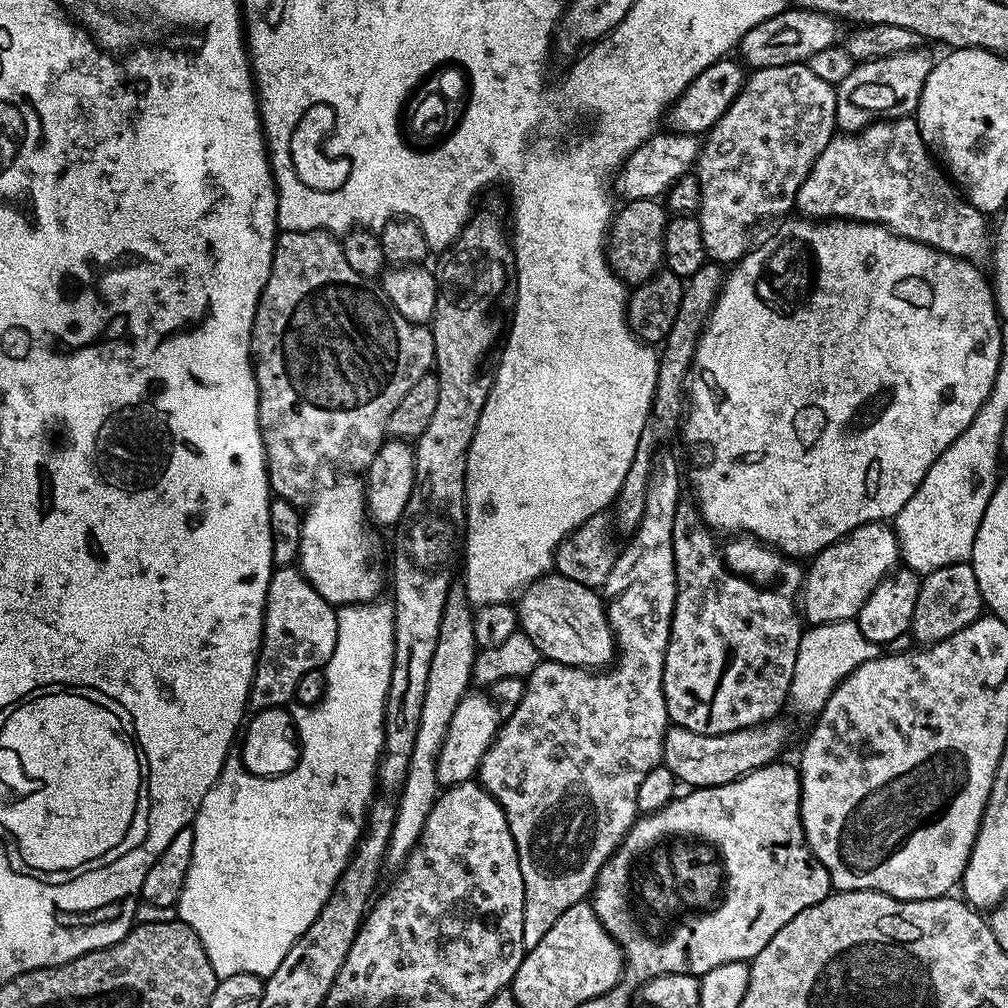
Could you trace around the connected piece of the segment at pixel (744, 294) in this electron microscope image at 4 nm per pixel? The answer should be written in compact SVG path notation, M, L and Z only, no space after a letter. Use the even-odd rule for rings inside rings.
M807 218L795 219L785 219L783 221L785 224L772 237L767 237L763 241L766 245L766 258L770 260L770 264L743 264L738 260L727 269L720 294L712 308L712 313L708 316L708 322L697 342L696 352L693 354L692 367L687 378L686 419L683 421L682 431L684 430L684 444L688 447L689 456L686 480L687 483L689 480L696 487L694 503L699 508L700 516L709 528L720 534L754 536L757 540L763 540L765 544L779 548L786 556L811 558L826 546L833 544L835 540L841 540L844 535L854 531L858 526L891 521L898 514L898 510L902 510L902 506L906 506L906 502L910 502L914 490L918 490L922 478L926 478L926 470L930 470L930 466L934 466L934 462L942 454L942 450L946 450L946 446L950 446L950 442L954 442L958 438L958 434L962 434L962 430L966 430L966 426L970 426L970 422L974 422L974 414L978 414L982 402L986 402L986 398L990 394L990 386L994 386L994 374L998 374L998 362L1002 354L1002 334L1000 333L1002 321L996 310L996 297L992 294L989 277L985 273L983 276L976 269L979 267L971 260L963 260L961 256L948 256L945 252L939 252L925 244L896 236L888 229L883 228L881 224L861 224L858 220L838 220L835 218L827 223L813 222ZM838 252L840 252L842 264L792 264L794 260L800 262L802 258L826 258L826 260L830 260Z

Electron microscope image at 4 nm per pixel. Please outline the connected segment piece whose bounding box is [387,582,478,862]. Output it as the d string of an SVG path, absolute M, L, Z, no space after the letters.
M453 582L446 594L446 606L442 610L442 626L438 634L438 646L434 646L434 658L430 658L430 674L426 677L426 698L422 702L422 718L418 718L418 738L414 738L414 750L410 754L410 766L406 774L406 782L398 793L396 800L396 817L394 830L390 834L388 843L389 861L403 862L412 853L416 843L420 840L422 830L426 826L426 818L430 818L430 810L436 804L438 785L436 783L436 759L442 750L442 742L448 733L450 718L454 718L454 710L458 710L458 702L468 695L470 685L473 683L473 668L476 662L478 649L476 635L474 634L473 607L468 602L468 595L463 583Z

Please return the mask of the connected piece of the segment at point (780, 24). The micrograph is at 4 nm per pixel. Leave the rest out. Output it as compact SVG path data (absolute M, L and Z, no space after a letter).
M789 6L783 12L774 14L774 18L766 18L766 22L758 22L754 30L746 30L738 45L738 56L752 70L803 64L810 58L814 58L814 54L819 54L827 48L837 47L839 27L841 28L841 25L835 16Z

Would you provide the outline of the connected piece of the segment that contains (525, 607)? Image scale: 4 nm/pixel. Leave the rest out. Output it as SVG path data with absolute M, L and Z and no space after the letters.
M549 574L528 585L514 607L519 631L533 640L543 659L589 670L600 670L613 663L616 639L612 636L606 605L597 589L582 586L582 582L570 582L565 576Z

